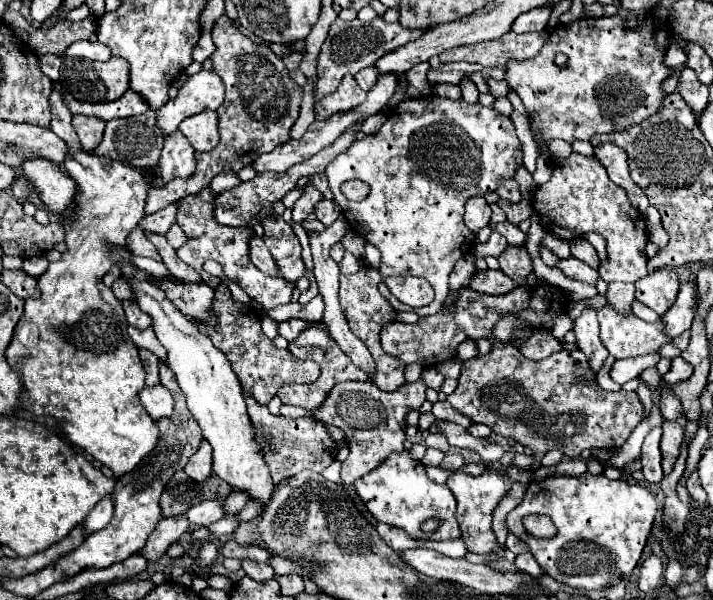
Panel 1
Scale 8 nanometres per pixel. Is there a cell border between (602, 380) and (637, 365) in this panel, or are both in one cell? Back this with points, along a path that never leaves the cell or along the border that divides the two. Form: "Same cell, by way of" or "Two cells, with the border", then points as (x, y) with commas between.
Two cells, with the border (616, 359), (615, 363), (613, 364), (613, 367), (611, 368), (610, 375), (611, 378), (615, 382), (617, 382), (617, 384), (622, 385)

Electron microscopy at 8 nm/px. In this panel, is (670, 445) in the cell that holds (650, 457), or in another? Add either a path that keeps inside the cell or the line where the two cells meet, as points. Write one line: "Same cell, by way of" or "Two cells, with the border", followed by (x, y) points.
Two cells, with the border (662, 424), (662, 438), (660, 441), (660, 451), (662, 454), (661, 466), (663, 469), (664, 476)

